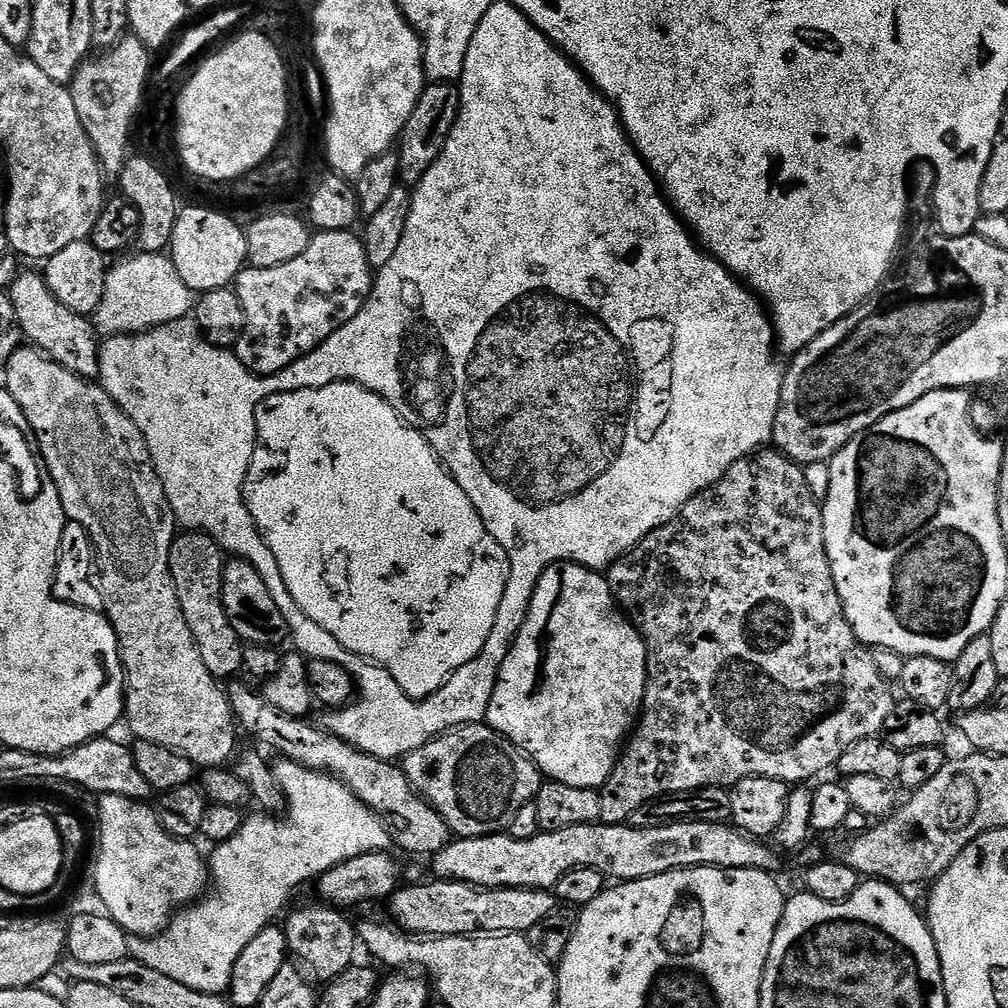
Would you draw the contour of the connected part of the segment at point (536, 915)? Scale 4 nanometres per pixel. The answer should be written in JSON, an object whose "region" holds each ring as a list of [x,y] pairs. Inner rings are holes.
{"region":[[[429,879],[429,884],[401,886],[387,901],[391,923],[399,931],[417,938],[467,936],[518,932],[527,934],[547,916],[557,911],[558,901],[551,891],[538,888],[475,888],[457,880]]]}

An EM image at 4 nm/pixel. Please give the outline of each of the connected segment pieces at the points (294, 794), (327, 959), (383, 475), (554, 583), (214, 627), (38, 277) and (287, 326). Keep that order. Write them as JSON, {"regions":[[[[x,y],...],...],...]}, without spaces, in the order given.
{"regions":[[[[283,758],[275,761],[274,771],[278,786],[284,792],[286,815],[283,818],[277,818],[272,814],[259,814],[260,816],[249,815],[238,830],[238,834],[234,834],[234,838],[215,845],[215,847],[211,849],[213,851],[212,860],[210,856],[210,891],[203,898],[187,905],[183,910],[177,911],[172,919],[169,920],[168,927],[165,928],[163,932],[151,938],[129,939],[128,954],[131,959],[150,966],[150,970],[158,970],[158,974],[166,974],[166,978],[174,978],[174,982],[182,982],[182,986],[190,986],[199,992],[227,993],[232,983],[234,962],[238,962],[238,954],[242,954],[242,950],[246,950],[246,946],[250,946],[250,941],[254,939],[254,934],[258,934],[262,929],[269,927],[269,925],[275,921],[272,919],[287,906],[288,899],[291,898],[292,891],[294,891],[295,888],[302,887],[307,880],[309,880],[309,882],[315,881],[326,870],[338,866],[338,862],[346,862],[350,858],[358,858],[358,854],[388,852],[389,849],[393,847],[392,838],[389,836],[387,828],[384,827],[384,823],[382,823],[343,782],[336,779],[335,776],[329,776],[327,772],[315,772],[309,768],[302,767],[301,764],[295,764]]],[[[331,906],[319,907],[304,908],[294,913],[288,921],[283,921],[282,927],[289,953],[293,957],[297,956],[320,982],[327,982],[353,967],[356,948],[358,952],[358,932],[354,924],[344,917],[347,915],[343,911]]],[[[341,382],[325,388],[300,388],[297,392],[279,392],[273,396],[267,396],[265,400],[256,405],[256,449],[254,458],[250,462],[250,470],[246,474],[244,501],[258,530],[264,536],[266,546],[270,546],[270,550],[274,553],[274,559],[278,561],[278,570],[282,570],[282,578],[286,581],[286,590],[290,590],[290,598],[294,598],[294,602],[298,602],[298,606],[302,606],[306,618],[314,618],[314,622],[318,622],[318,626],[322,626],[322,630],[334,634],[334,638],[338,638],[338,642],[342,642],[342,646],[346,646],[346,650],[350,650],[355,656],[361,656],[364,660],[370,660],[385,668],[394,678],[394,682],[398,682],[398,686],[402,686],[402,690],[410,699],[424,700],[427,696],[434,695],[459,668],[466,666],[466,662],[470,662],[479,654],[482,646],[486,646],[486,638],[490,638],[490,634],[494,630],[494,618],[498,618],[498,606],[502,606],[502,594],[506,594],[506,582],[510,578],[510,562],[506,550],[492,537],[490,530],[486,530],[478,510],[474,510],[474,502],[470,502],[470,498],[466,498],[466,490],[462,490],[462,486],[458,486],[458,482],[448,473],[444,463],[436,457],[436,451],[430,446],[428,439],[417,428],[410,427],[397,414],[394,406],[387,404],[378,394],[365,388],[359,388],[357,384]]],[[[571,562],[551,564],[542,574],[536,587],[536,593],[532,595],[528,616],[524,620],[522,630],[512,641],[512,649],[506,654],[506,662],[502,662],[498,682],[494,686],[494,694],[490,698],[486,723],[499,736],[506,737],[514,747],[520,749],[549,781],[566,786],[598,790],[610,778],[630,733],[638,723],[638,717],[644,707],[644,691],[647,681],[648,647],[644,644],[644,637],[640,635],[640,629],[628,619],[620,605],[616,603],[616,599],[612,597],[607,575]]],[[[181,531],[170,546],[168,568],[172,571],[176,597],[186,618],[186,626],[190,626],[190,634],[198,646],[198,654],[202,654],[202,666],[206,666],[206,670],[210,670],[210,674],[220,682],[231,681],[235,677],[232,675],[243,669],[245,650],[239,634],[234,626],[230,626],[230,618],[226,618],[222,602],[225,563],[225,552],[220,549],[216,539],[207,536],[205,532]]],[[[21,271],[20,277],[7,289],[8,296],[14,302],[14,314],[18,314],[18,326],[20,327],[23,339],[31,347],[39,348],[45,356],[49,356],[58,366],[70,370],[81,376],[83,380],[95,381],[100,375],[100,346],[95,323],[89,317],[70,310],[70,306],[62,306],[54,294],[50,294],[50,286],[46,286],[43,275],[39,271]]],[[[352,230],[317,231],[306,250],[302,250],[302,254],[298,254],[298,258],[292,259],[291,262],[282,262],[282,266],[269,268],[246,266],[236,275],[234,290],[242,302],[244,329],[234,351],[242,366],[246,366],[246,370],[258,376],[272,376],[278,370],[290,366],[290,362],[322,346],[322,342],[326,342],[330,334],[346,326],[346,322],[350,322],[359,314],[368,297],[372,295],[374,269],[366,258],[363,239],[354,233]]]]}

